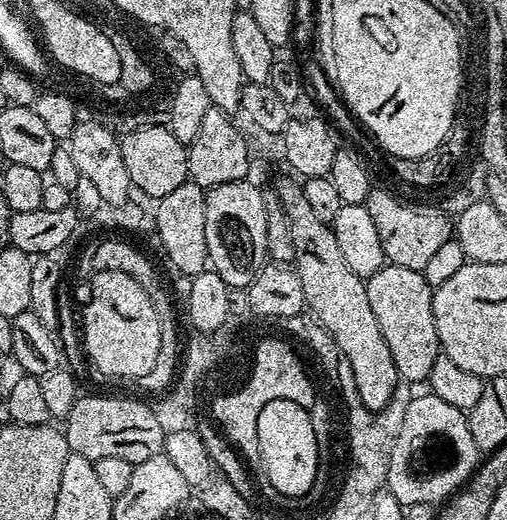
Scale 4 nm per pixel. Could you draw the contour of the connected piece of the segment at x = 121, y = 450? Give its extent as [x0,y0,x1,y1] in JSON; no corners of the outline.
[64,394,166,463]

